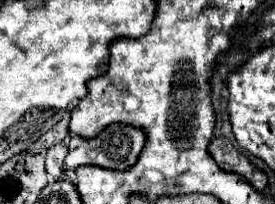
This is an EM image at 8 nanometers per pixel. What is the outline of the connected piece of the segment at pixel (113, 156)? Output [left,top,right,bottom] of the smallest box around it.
[63,124,145,170]

